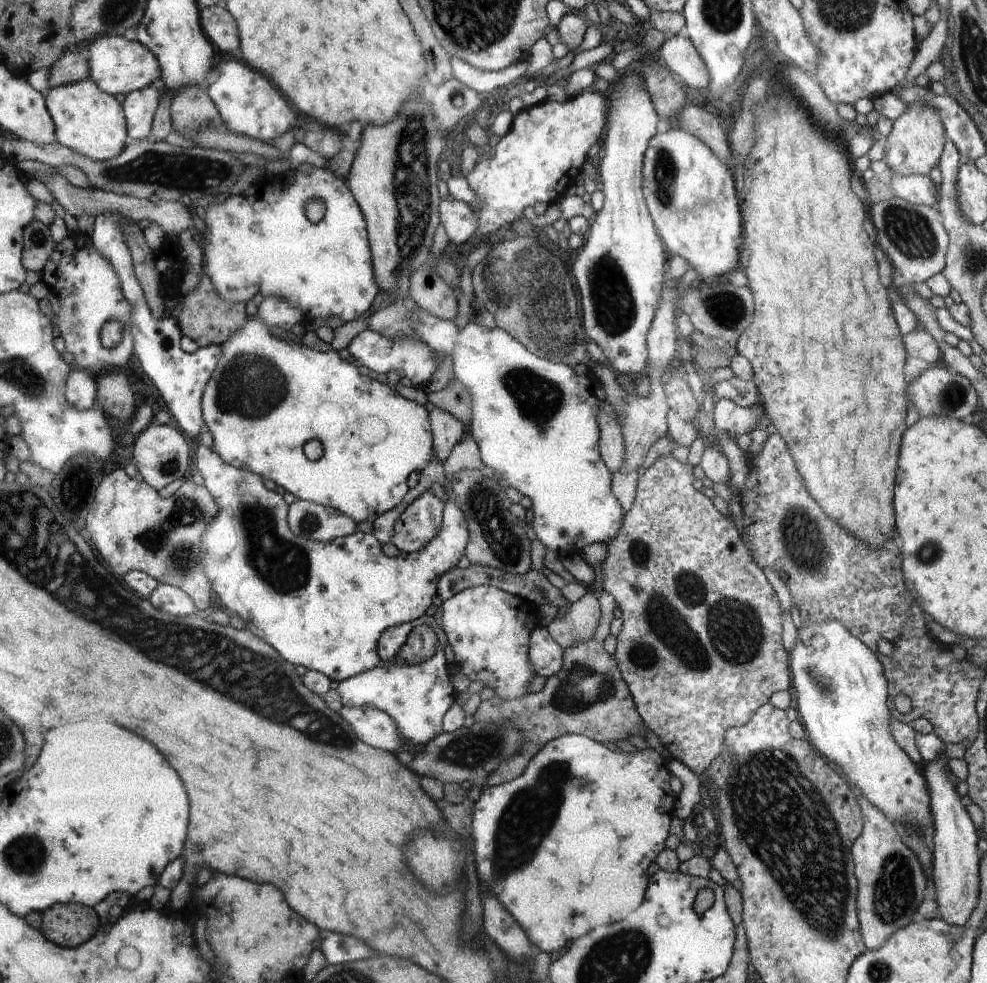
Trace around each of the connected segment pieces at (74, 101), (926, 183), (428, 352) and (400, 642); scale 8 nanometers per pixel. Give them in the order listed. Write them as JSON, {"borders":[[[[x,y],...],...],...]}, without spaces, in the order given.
{"borders":[[[[90,79],[51,88],[44,98],[54,123],[56,142],[72,152],[96,162],[106,162],[122,154],[130,139],[122,106],[113,96],[102,92]]],[[[892,173],[890,187],[897,198],[914,205],[933,207],[939,200],[938,186],[928,175],[900,177]]],[[[369,329],[360,332],[346,349],[354,363],[357,362],[368,370],[374,370],[377,373],[404,370],[406,378],[416,389],[426,390],[428,380],[432,378],[432,374],[438,370],[438,364],[440,364],[440,356],[434,352],[434,349],[426,346],[425,341],[418,340],[418,338],[390,340],[374,331],[370,332]]],[[[421,616],[420,618],[406,622],[406,624],[400,624],[400,626],[392,626],[392,628],[386,628],[380,636],[377,644],[377,653],[380,656],[380,660],[388,662],[388,660],[394,660],[400,652],[400,648],[404,646],[408,633],[421,624],[436,624],[434,616]]]]}

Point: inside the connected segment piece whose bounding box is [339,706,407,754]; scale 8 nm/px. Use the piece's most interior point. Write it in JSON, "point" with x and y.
{"point":[376,728]}

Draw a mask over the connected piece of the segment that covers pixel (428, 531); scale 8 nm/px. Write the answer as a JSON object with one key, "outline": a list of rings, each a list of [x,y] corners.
{"outline":[[[427,489],[415,498],[394,525],[390,540],[402,554],[420,552],[442,528],[445,503]]]}

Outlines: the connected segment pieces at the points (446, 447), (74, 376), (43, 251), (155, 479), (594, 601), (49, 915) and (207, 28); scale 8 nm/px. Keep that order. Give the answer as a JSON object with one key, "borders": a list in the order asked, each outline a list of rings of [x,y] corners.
{"borders":[[[[439,408],[429,411],[429,420],[433,455],[444,464],[450,458],[454,446],[467,435],[467,430],[455,416]]],[[[75,368],[68,375],[66,386],[66,400],[76,410],[90,410],[98,406],[97,382],[95,376],[86,370]]],[[[34,218],[23,230],[23,249],[21,263],[26,272],[41,272],[46,266],[50,254],[54,252],[56,243],[50,234],[50,228]]],[[[152,424],[140,433],[132,448],[133,463],[144,482],[159,491],[174,480],[182,479],[188,468],[190,448],[184,434],[168,425]]],[[[589,588],[579,600],[568,603],[566,614],[555,618],[547,629],[554,642],[564,650],[568,650],[568,648],[576,648],[582,642],[592,640],[600,617],[599,598]]],[[[55,904],[42,913],[40,932],[62,948],[74,948],[96,934],[99,916],[94,907],[81,904]]],[[[212,6],[199,9],[200,24],[207,38],[224,54],[232,54],[234,58],[242,58],[238,32],[234,16],[224,7]]]]}

